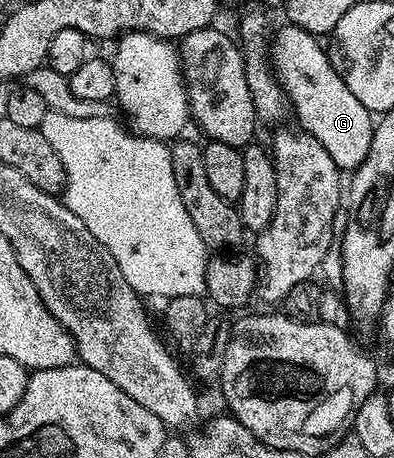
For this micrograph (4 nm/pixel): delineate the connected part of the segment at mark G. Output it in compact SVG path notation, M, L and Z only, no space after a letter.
M284 25L279 32L274 32L273 42L269 47L269 55L273 60L273 70L275 78L278 79L283 91L287 95L290 106L293 108L293 115L299 118L298 126L304 131L308 131L321 145L325 145L325 153L333 157L333 161L339 166L340 172L353 173L369 157L369 145L373 145L373 133L375 132L376 120L373 118L373 112L365 109L357 97L341 81L337 69L333 69L330 54L325 50L318 38L309 34L305 29Z

